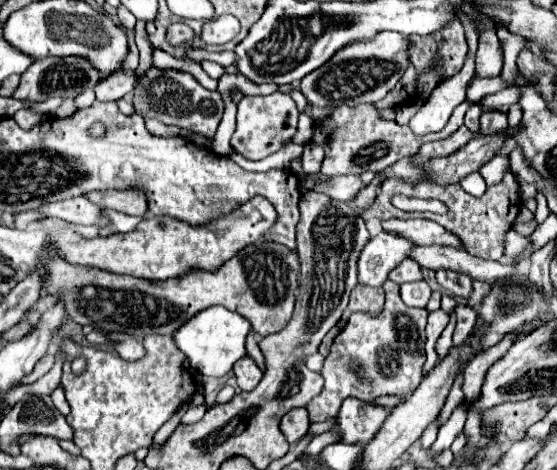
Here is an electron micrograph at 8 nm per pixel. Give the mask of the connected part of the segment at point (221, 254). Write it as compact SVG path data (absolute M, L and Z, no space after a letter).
M254 196L226 216L218 216L218 220L210 220L202 226L190 226L172 216L150 216L144 218L136 226L136 230L126 234L116 232L106 238L96 236L92 240L86 240L72 230L64 230L50 232L50 240L56 242L56 250L60 250L60 256L72 264L88 264L108 272L130 274L146 280L166 280L172 276L180 276L190 268L218 268L244 246L264 238L264 232L268 232L272 224L276 224L276 208L272 208L272 202L264 200L264 196Z

